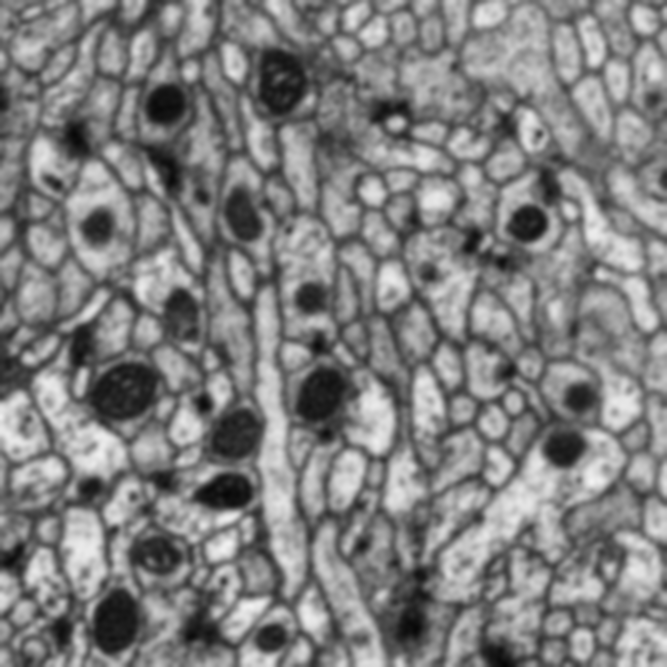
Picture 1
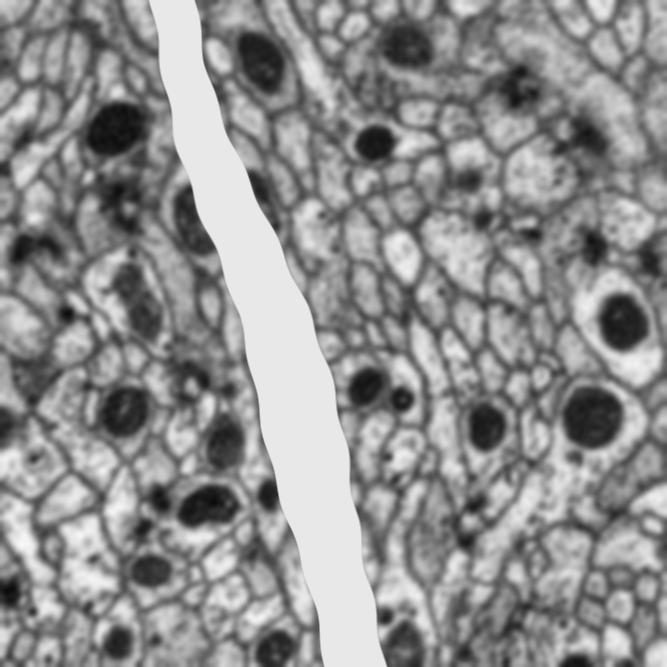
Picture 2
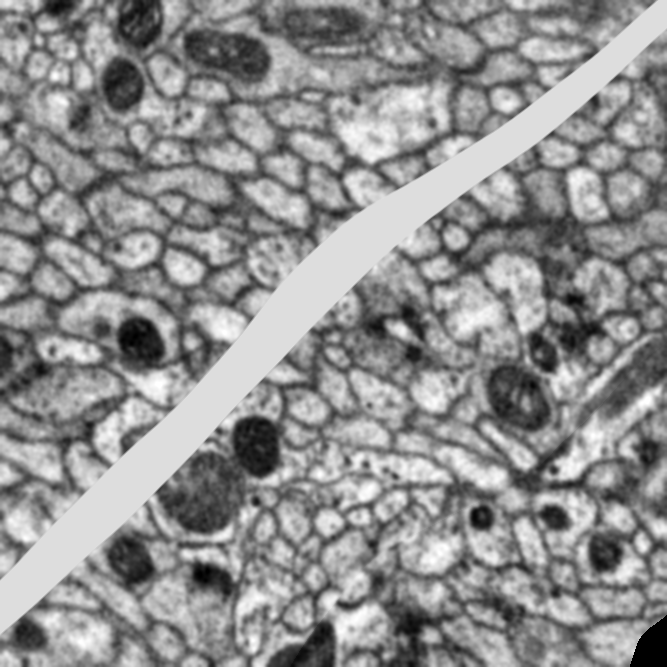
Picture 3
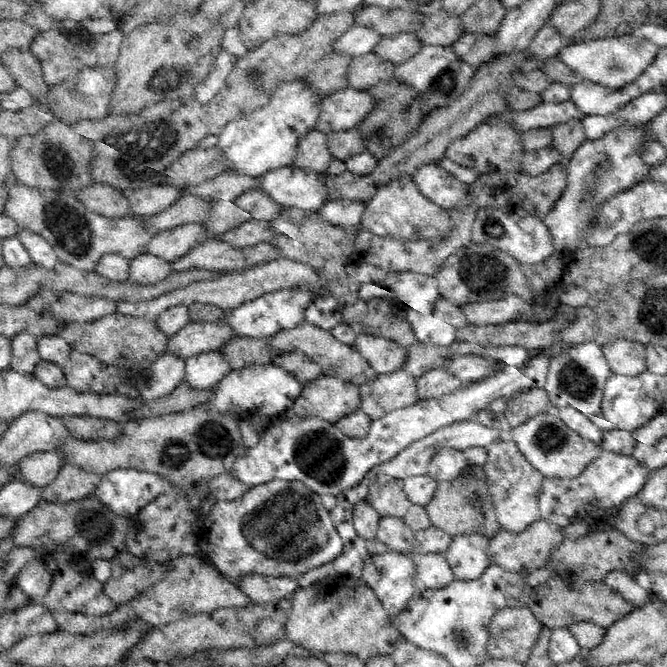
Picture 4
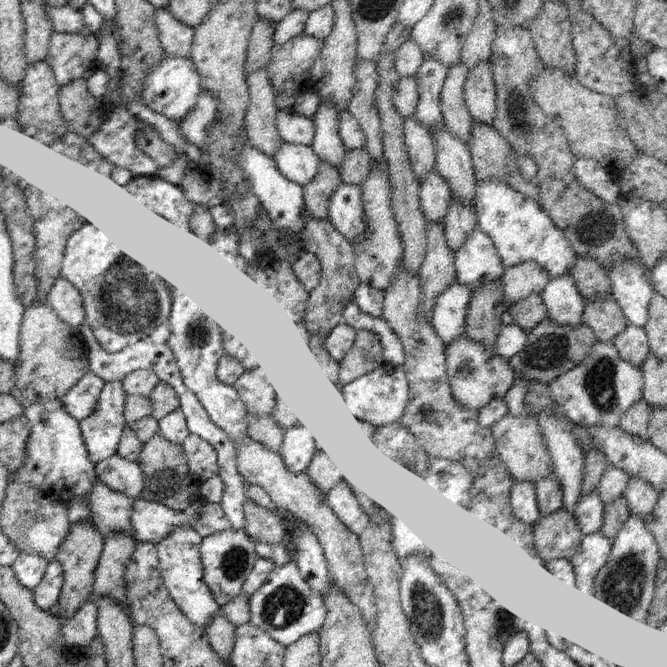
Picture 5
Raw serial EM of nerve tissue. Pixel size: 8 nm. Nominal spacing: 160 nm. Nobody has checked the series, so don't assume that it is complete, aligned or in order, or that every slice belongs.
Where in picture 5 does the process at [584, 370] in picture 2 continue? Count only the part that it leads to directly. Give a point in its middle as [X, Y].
[525, 281]

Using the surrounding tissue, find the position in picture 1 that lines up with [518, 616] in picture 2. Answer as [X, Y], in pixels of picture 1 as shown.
[467, 635]

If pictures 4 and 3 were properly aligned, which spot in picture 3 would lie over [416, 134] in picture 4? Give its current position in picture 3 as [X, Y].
[513, 237]

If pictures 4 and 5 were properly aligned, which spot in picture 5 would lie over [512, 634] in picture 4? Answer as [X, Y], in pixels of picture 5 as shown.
[43, 523]

